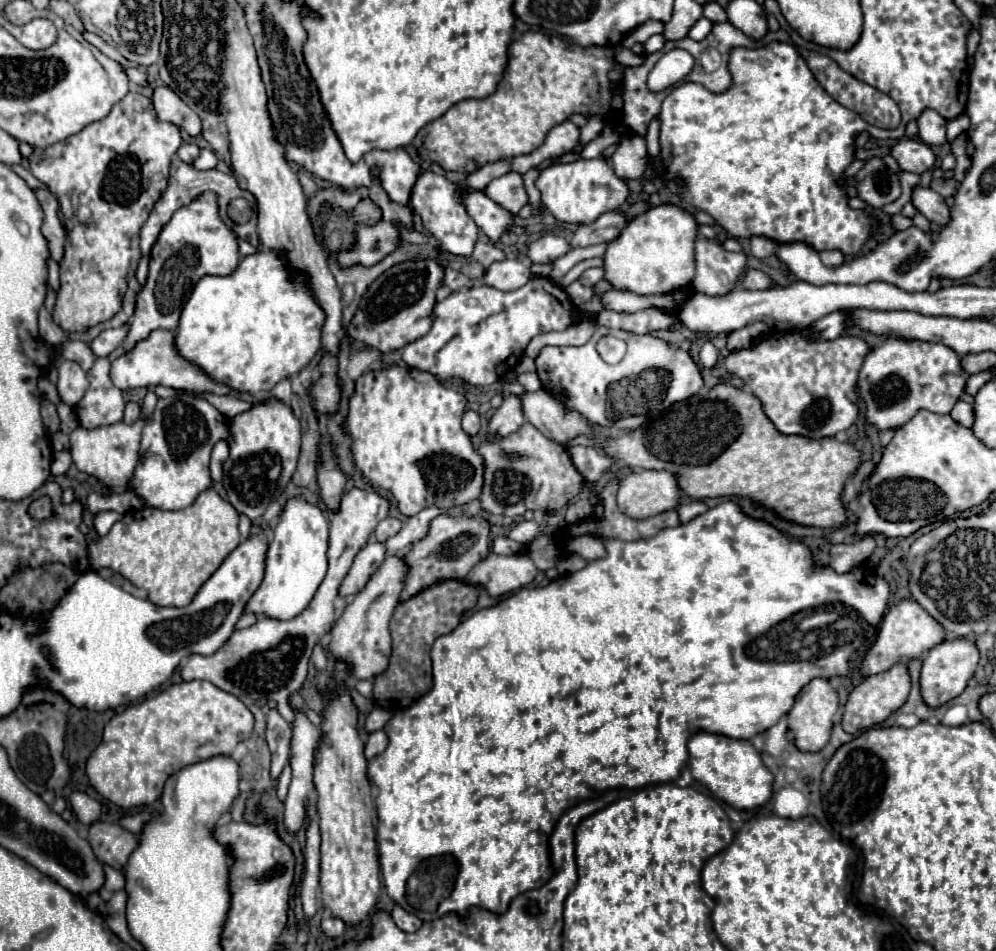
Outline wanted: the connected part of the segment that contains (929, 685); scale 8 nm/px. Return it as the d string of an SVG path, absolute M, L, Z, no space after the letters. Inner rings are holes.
M946 640L932 648L924 662L922 662L922 672L920 672L920 694L930 708L938 708L952 698L960 696L968 684L968 680L974 676L976 664L980 660L980 654L972 642L966 640Z

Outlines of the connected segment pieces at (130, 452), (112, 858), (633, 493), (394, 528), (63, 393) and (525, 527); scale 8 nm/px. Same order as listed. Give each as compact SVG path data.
M148 392L142 404L142 412L140 418L134 424L124 424L124 422L116 422L110 426L100 426L94 430L86 430L82 426L78 426L76 430L72 430L70 434L70 452L74 458L74 464L80 472L86 472L90 476L94 476L100 484L104 484L110 490L124 490L128 486L128 480L134 474L134 468L140 462L140 438L142 438L142 428L148 420L148 416L154 412L158 398L154 392Z
M94 822L88 832L88 842L96 852L96 858L116 870L124 870L128 856L136 848L136 836L118 824Z
M666 470L630 472L620 482L618 506L626 516L644 520L666 510L676 510L680 502L680 486L676 476Z
M384 518L378 526L376 526L376 540L378 542L386 542L390 536L394 536L394 534L398 534L400 532L400 528L402 528L402 520L398 520L398 518Z
M70 360L58 362L58 394L64 402L80 402L88 388L86 372Z
M522 520L516 528L512 528L508 532L508 538L520 542L520 544L528 544L536 534L538 534L538 524L534 520Z

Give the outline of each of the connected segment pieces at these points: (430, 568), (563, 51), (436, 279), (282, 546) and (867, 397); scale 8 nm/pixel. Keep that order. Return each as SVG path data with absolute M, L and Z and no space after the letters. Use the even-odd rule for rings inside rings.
M440 514L430 522L430 532L424 540L412 544L404 556L410 572L400 600L408 600L422 588L436 584L438 580L464 578L468 572L490 554L490 524L482 516L448 516Z
M526 32L520 40L514 40L508 50L508 68L498 84L498 90L486 98L462 100L454 104L444 116L426 124L414 138L418 152L424 148L426 156L440 164L444 170L472 174L476 168L496 160L510 160L522 154L530 154L544 144L550 128L562 124L572 114L606 114L610 112L610 78L608 72L614 66L612 46L582 48L576 42L560 36L546 36L542 32Z
M408 260L392 266L388 272L378 276L362 296L348 334L380 352L392 352L422 338L432 326L432 308L442 278L444 268L436 260Z
M304 498L288 500L288 504L282 512L282 520L278 522L278 526L274 530L274 540L270 542L270 548L268 548L264 580L262 580L260 588L254 592L254 596L246 602L244 612L256 614L256 616L268 616L268 618L276 618L276 620L290 620L290 618L298 616L310 604L316 588L320 586L320 582L326 576L326 568L328 568L326 552L328 552L328 520L322 514L322 510L308 504Z
M890 336L882 346L872 348L858 378L858 396L866 406L868 424L874 424L878 430L898 428L922 408L936 414L948 414L964 392L968 380L960 362L962 356L944 344L898 336Z

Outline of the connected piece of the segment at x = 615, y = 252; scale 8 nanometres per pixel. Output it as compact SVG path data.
M660 204L638 214L616 238L608 244L604 254L606 280L616 290L630 290L634 294L664 294L694 278L694 242L698 236L698 222L692 212L676 204Z

